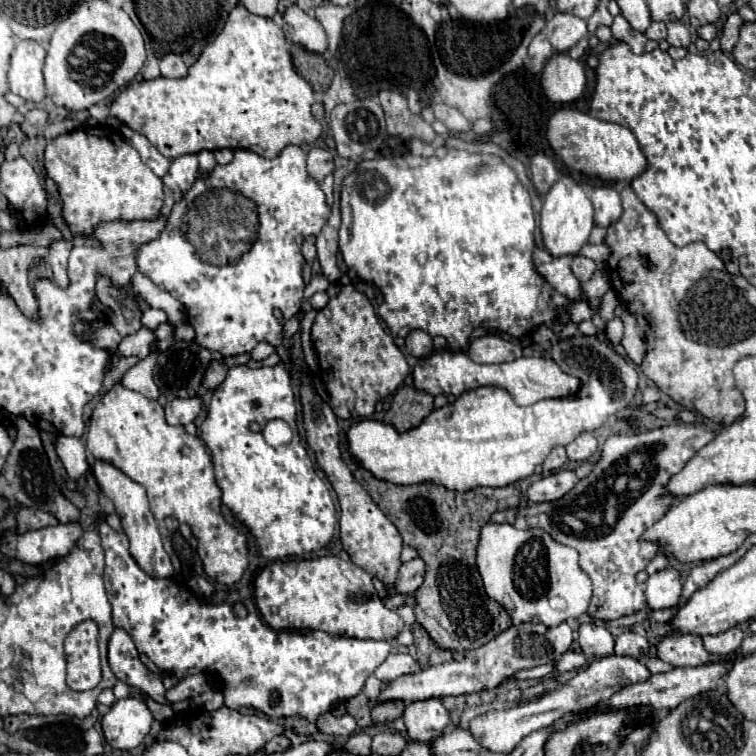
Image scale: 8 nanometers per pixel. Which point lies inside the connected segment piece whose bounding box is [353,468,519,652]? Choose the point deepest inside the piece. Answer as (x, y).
(443, 526)

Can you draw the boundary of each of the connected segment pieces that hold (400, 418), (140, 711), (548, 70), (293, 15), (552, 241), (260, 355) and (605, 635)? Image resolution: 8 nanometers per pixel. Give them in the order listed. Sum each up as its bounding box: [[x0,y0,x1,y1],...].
[[385,386,433,430],[101,698,153,750],[541,54,585,102],[283,6,327,54],[539,176,593,258],[251,342,275,360],[579,622,615,658]]

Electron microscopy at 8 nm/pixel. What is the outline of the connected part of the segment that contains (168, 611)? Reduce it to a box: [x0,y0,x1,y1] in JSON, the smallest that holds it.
[99,522,391,722]

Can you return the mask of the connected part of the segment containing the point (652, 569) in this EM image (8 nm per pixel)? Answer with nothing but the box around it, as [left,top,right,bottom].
[647,552,669,574]

